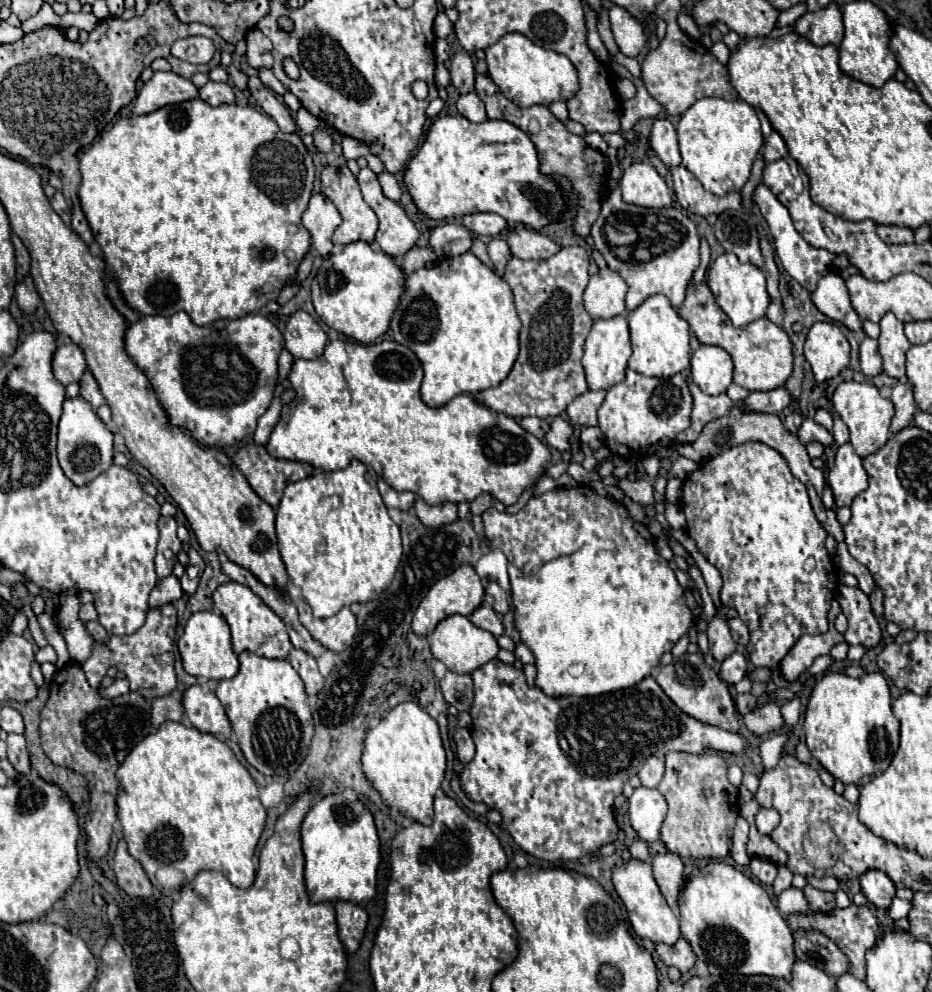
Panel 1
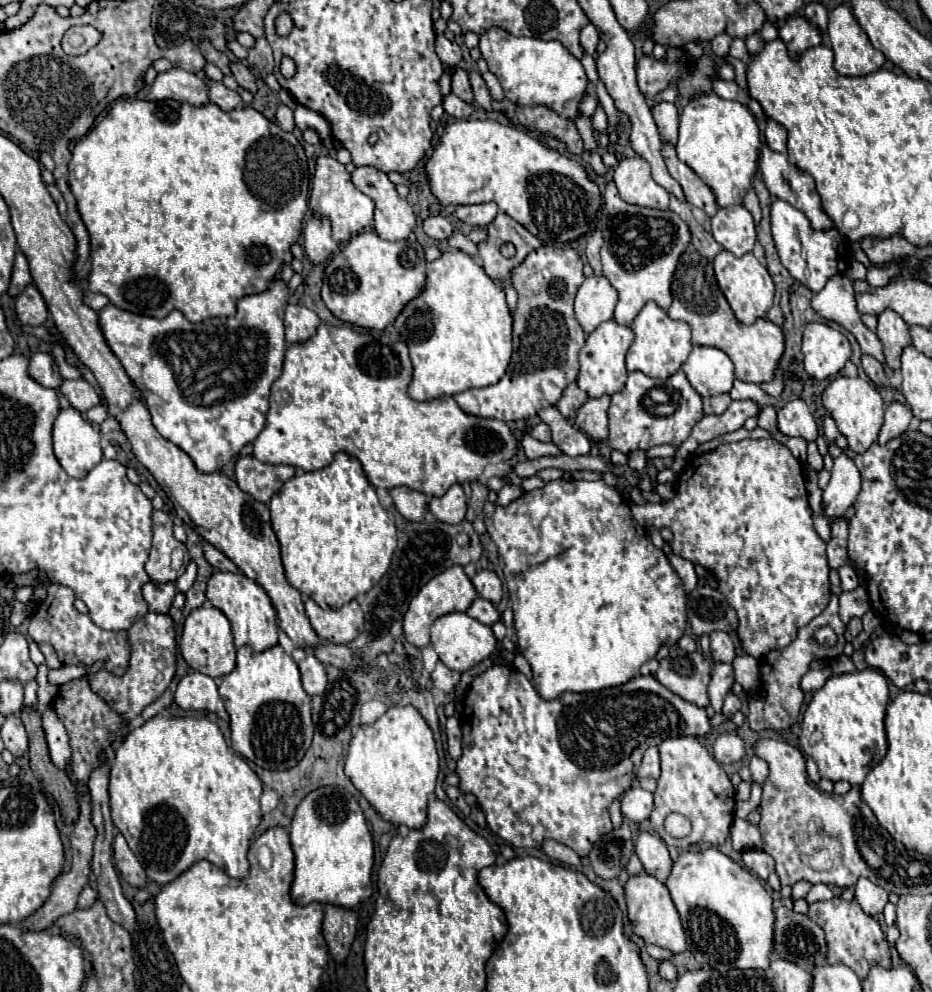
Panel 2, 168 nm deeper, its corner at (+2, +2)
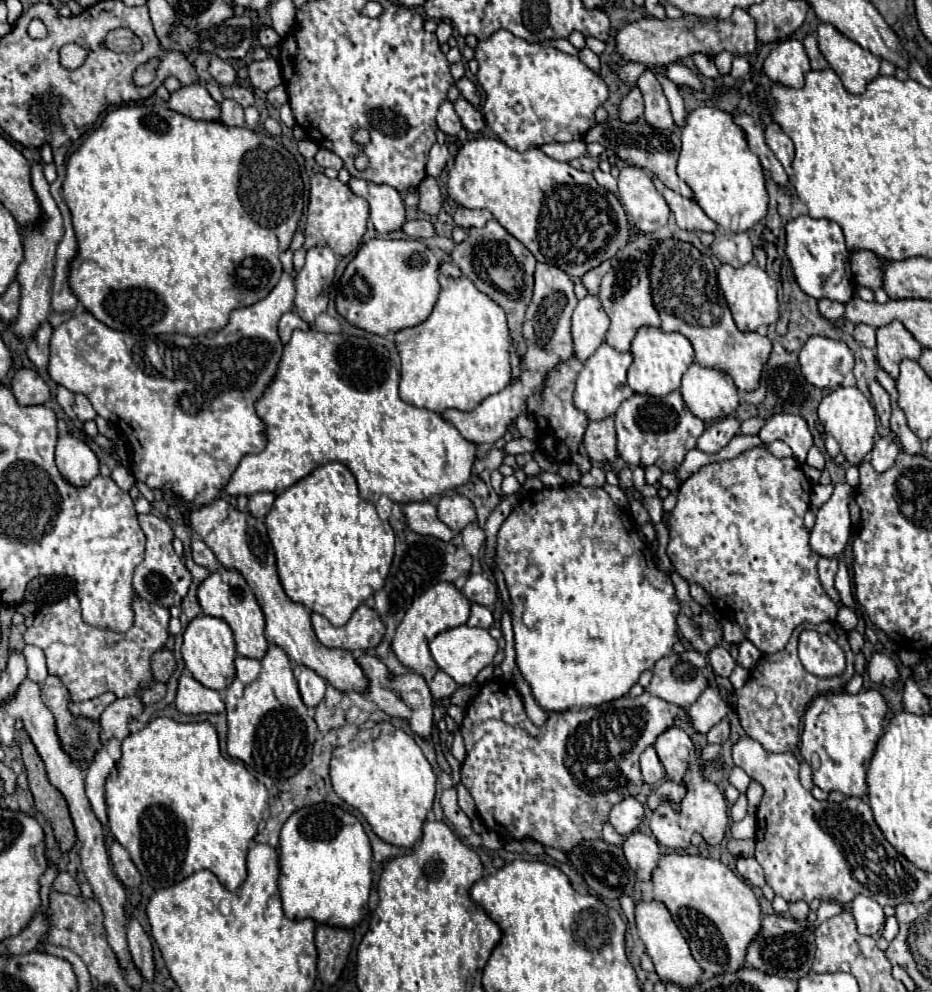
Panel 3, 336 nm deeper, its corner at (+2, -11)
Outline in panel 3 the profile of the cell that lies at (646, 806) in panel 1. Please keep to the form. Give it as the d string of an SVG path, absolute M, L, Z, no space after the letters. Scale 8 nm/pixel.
M626 797L610 811L608 821L614 825L614 829L620 835L622 835L622 831L634 833L640 827L640 823L644 821L644 805L636 797Z

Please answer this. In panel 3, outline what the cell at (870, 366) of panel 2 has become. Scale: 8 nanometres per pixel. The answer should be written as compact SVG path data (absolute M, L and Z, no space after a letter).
M878 381L870 383L870 393L872 393L872 403L874 403L874 409L880 417L880 421L888 427L888 419L890 419L890 397L888 397L888 393L882 389L882 385Z

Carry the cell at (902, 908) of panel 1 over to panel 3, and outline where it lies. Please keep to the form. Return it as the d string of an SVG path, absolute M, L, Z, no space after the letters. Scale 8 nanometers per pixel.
M890 916L886 918L881 933L886 941L892 941L898 935L898 921L896 917Z

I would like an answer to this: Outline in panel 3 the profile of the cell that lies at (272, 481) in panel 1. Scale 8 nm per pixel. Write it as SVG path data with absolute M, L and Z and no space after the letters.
M262 491L262 493L254 493L248 497L248 511L258 517L258 519L264 519L266 513L270 511L272 503L274 503L276 495L270 493L270 491Z

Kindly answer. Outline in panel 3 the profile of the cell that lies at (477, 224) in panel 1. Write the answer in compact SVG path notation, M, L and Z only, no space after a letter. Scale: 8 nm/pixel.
M458 207L454 213L454 223L458 227L470 229L470 227L484 227L492 219L492 213L488 209L464 209Z

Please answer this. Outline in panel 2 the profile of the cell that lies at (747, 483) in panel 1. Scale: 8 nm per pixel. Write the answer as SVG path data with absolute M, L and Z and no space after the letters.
M760 438L760 440L744 440L744 442L736 442L736 444L720 444L716 450L694 456L684 472L678 476L678 488L676 488L676 496L666 502L666 506L662 504L632 504L632 516L642 524L642 526L654 526L654 528L670 528L674 534L672 540L672 552L676 556L682 556L686 560L690 560L692 564L700 564L704 568L708 568L714 578L718 580L718 590L722 590L724 598L728 600L728 604L736 610L740 626L738 626L738 638L742 640L744 652L760 658L762 654L766 654L766 650L774 650L774 646L788 646L794 640L794 634L798 634L798 628L802 628L806 622L810 622L810 618L818 616L830 602L830 582L828 582L828 562L826 562L826 542L816 534L814 524L812 524L812 510L808 504L808 496L806 491L806 474L805 469L800 462L792 456L792 452L780 444L774 438Z

